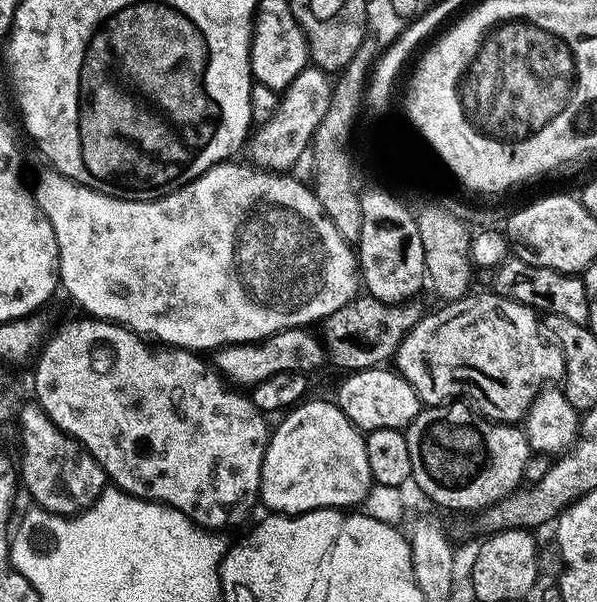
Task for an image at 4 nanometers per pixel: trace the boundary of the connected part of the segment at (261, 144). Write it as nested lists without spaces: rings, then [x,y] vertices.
[[[313,65],[306,66],[290,82],[290,86],[281,92],[278,109],[272,121],[261,124],[253,132],[255,159],[253,162],[259,168],[286,173],[299,166],[300,160],[307,154],[317,126],[324,120],[324,115],[328,111],[331,88],[331,76]]]

